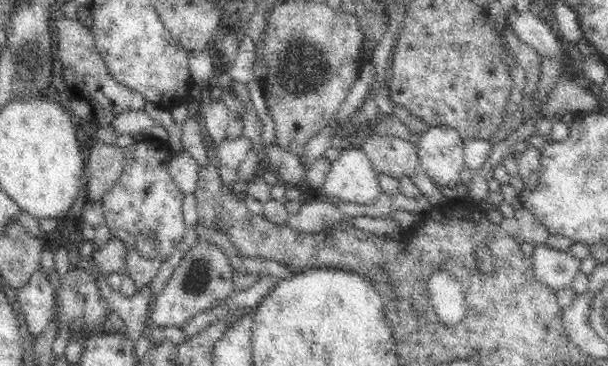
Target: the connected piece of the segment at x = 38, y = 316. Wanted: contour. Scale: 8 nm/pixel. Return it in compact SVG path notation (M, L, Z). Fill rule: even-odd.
M41 270L32 275L24 289L18 289L16 299L20 303L20 318L30 334L38 337L49 327L53 319L56 289Z

